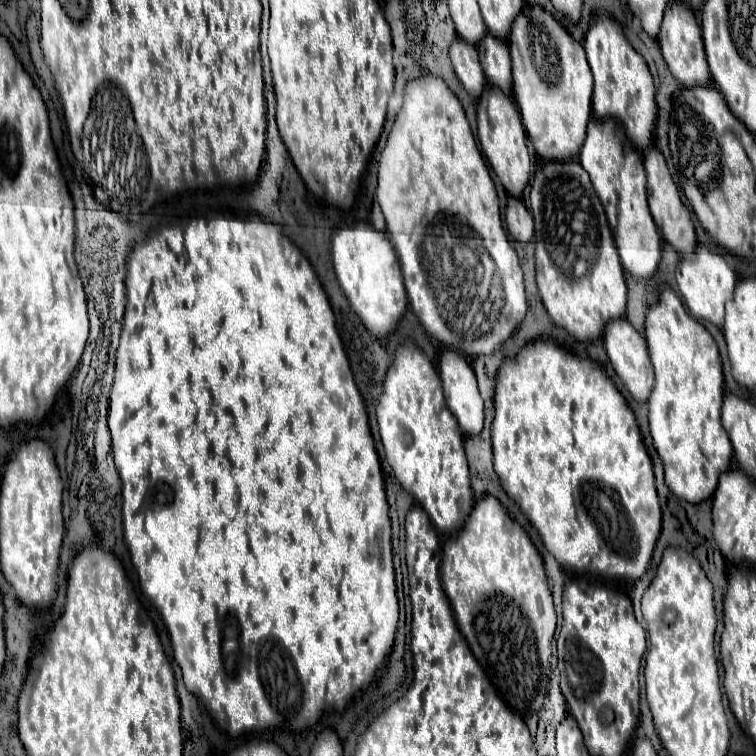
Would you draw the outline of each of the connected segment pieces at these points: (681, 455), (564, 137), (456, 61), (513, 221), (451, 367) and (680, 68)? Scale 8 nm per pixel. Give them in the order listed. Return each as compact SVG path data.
M665 285L657 305L647 309L647 349L655 367L655 387L649 395L649 429L665 465L665 485L689 503L709 499L719 475L731 465L731 441L721 425L723 371L717 345L709 331L689 317L675 291Z
M525 5L523 13L515 19L507 45L513 59L513 99L537 155L543 159L575 159L583 145L587 123L591 119L593 91L593 75L589 71L583 45L573 41L573 37L549 13L535 5Z
M455 39L455 43L449 49L455 73L461 81L461 85L465 87L465 91L471 97L479 97L483 93L485 87L485 75L479 63L479 55L477 49L473 45L463 43L461 39Z
M509 199L505 211L505 223L509 235L519 243L529 243L533 239L533 217L527 213L525 205L519 199Z
M445 349L439 361L439 375L447 407L457 417L461 433L465 437L479 435L483 429L483 399L473 369L459 353Z
M679 1L669 3L657 41L661 45L661 53L663 53L663 59L665 59L665 63L669 67L669 71L671 71L671 75L677 79L677 83L681 87L709 85L711 77L709 77L709 67L707 67L705 51L703 51L701 29L699 29L699 25L695 21L695 15L693 15L693 11L689 7L685 7Z

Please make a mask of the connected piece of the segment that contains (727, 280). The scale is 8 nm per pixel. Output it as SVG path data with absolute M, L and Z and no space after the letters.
M699 247L695 251L695 257L681 259L681 263L677 267L677 285L679 285L679 291L685 299L689 313L695 319L711 321L717 327L723 327L725 301L731 299L731 291L735 287L735 281L737 281L735 273L731 267L727 267L725 259L721 255L717 255L715 251L709 251L703 247Z

